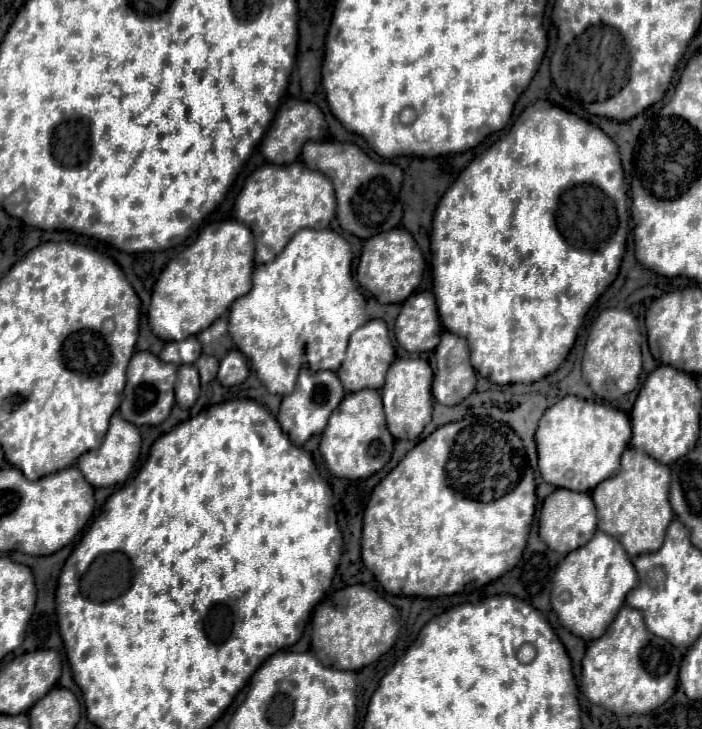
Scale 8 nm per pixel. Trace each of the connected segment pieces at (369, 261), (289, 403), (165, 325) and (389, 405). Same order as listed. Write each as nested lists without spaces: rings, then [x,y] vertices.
[[[394,228],[390,232],[380,232],[372,236],[362,246],[362,256],[356,268],[356,280],[362,288],[372,292],[372,296],[380,304],[398,304],[404,302],[420,284],[424,272],[424,258],[422,250],[414,242],[408,230]]]
[[[300,370],[296,388],[292,394],[284,396],[280,412],[278,412],[278,422],[282,430],[290,436],[290,440],[296,446],[302,446],[312,434],[320,434],[326,428],[326,420],[330,418],[330,412],[338,408],[340,400],[344,398],[344,388],[336,376],[336,372],[320,370],[320,372],[310,372],[310,370]]]
[[[224,220],[216,228],[208,224],[200,230],[198,238],[174,260],[166,264],[160,278],[154,284],[152,304],[148,310],[148,324],[152,332],[160,340],[184,340],[188,336],[198,334],[200,330],[208,328],[216,318],[224,316],[230,304],[252,288],[252,268],[254,268],[254,240],[250,236],[250,228],[238,220]]]
[[[398,358],[388,374],[386,374],[386,384],[382,388],[382,402],[384,402],[384,412],[386,412],[386,424],[390,428],[390,434],[396,440],[416,440],[424,426],[430,422],[432,414],[432,368],[426,360],[422,358]]]

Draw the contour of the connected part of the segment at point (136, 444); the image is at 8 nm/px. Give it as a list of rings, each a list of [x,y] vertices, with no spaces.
[[[114,414],[110,418],[110,428],[104,436],[104,442],[100,448],[84,454],[80,460],[78,460],[78,468],[80,472],[86,476],[86,480],[94,486],[94,488],[100,488],[100,486],[114,486],[114,484],[120,484],[128,478],[128,474],[132,472],[134,468],[134,462],[138,460],[140,456],[140,432],[134,424],[122,420],[118,414]]]

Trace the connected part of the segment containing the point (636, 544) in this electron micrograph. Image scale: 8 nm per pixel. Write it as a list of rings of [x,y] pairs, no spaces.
[[[634,448],[622,454],[622,468],[610,480],[604,480],[592,490],[592,498],[598,510],[598,530],[614,536],[636,558],[644,552],[656,552],[662,546],[668,524],[672,522],[672,508],[668,502],[670,468],[658,464],[652,456],[646,456]]]

